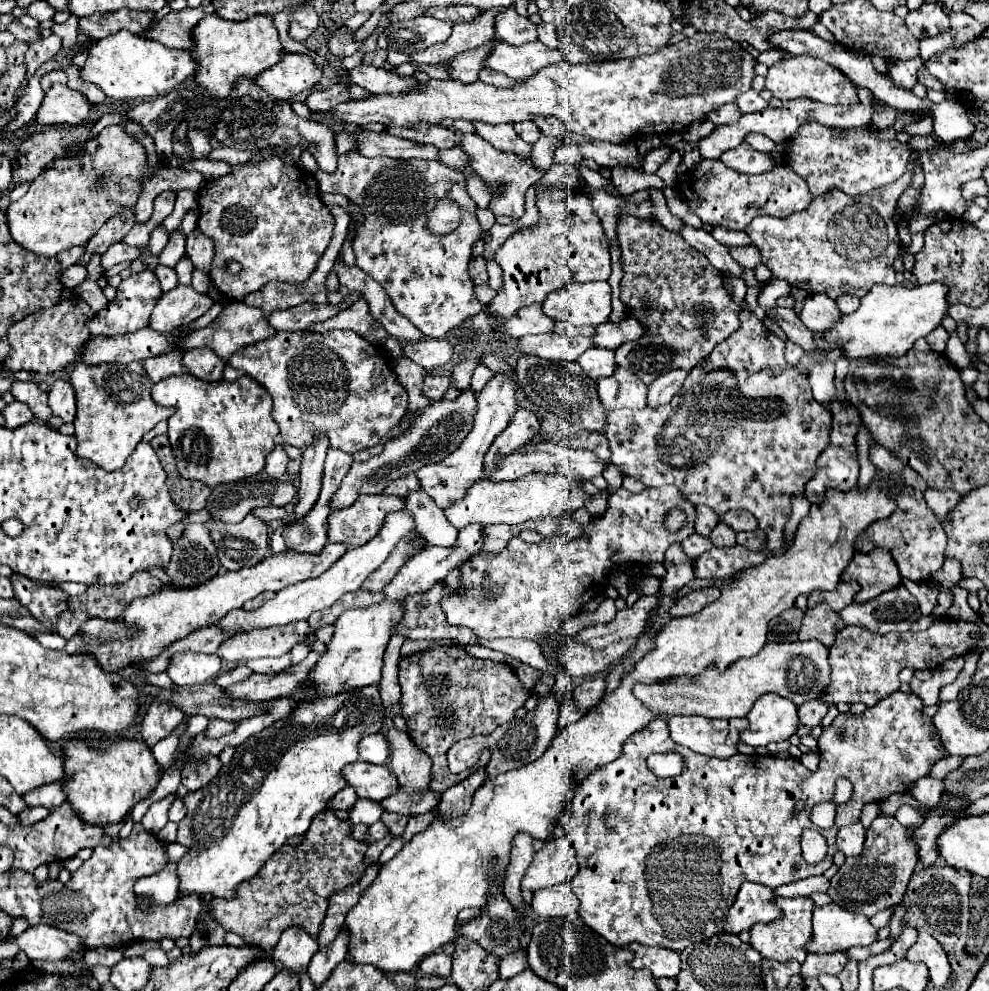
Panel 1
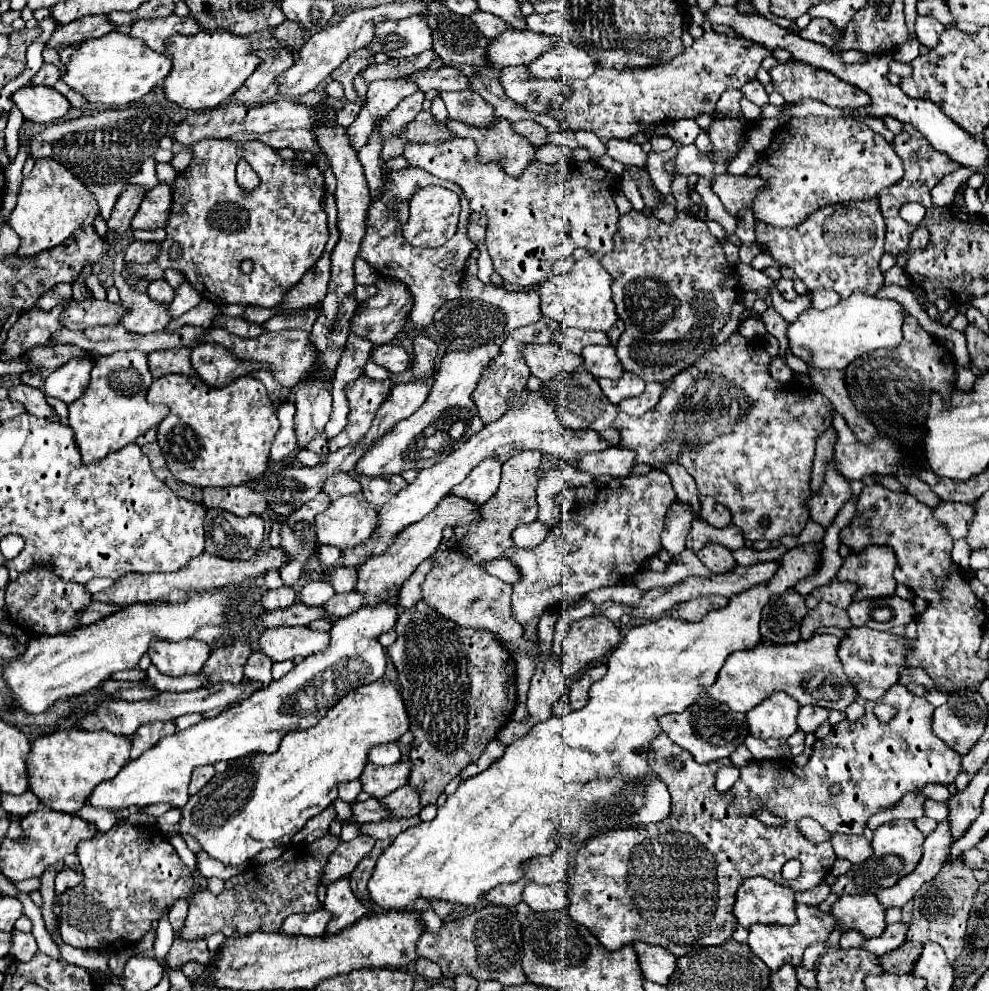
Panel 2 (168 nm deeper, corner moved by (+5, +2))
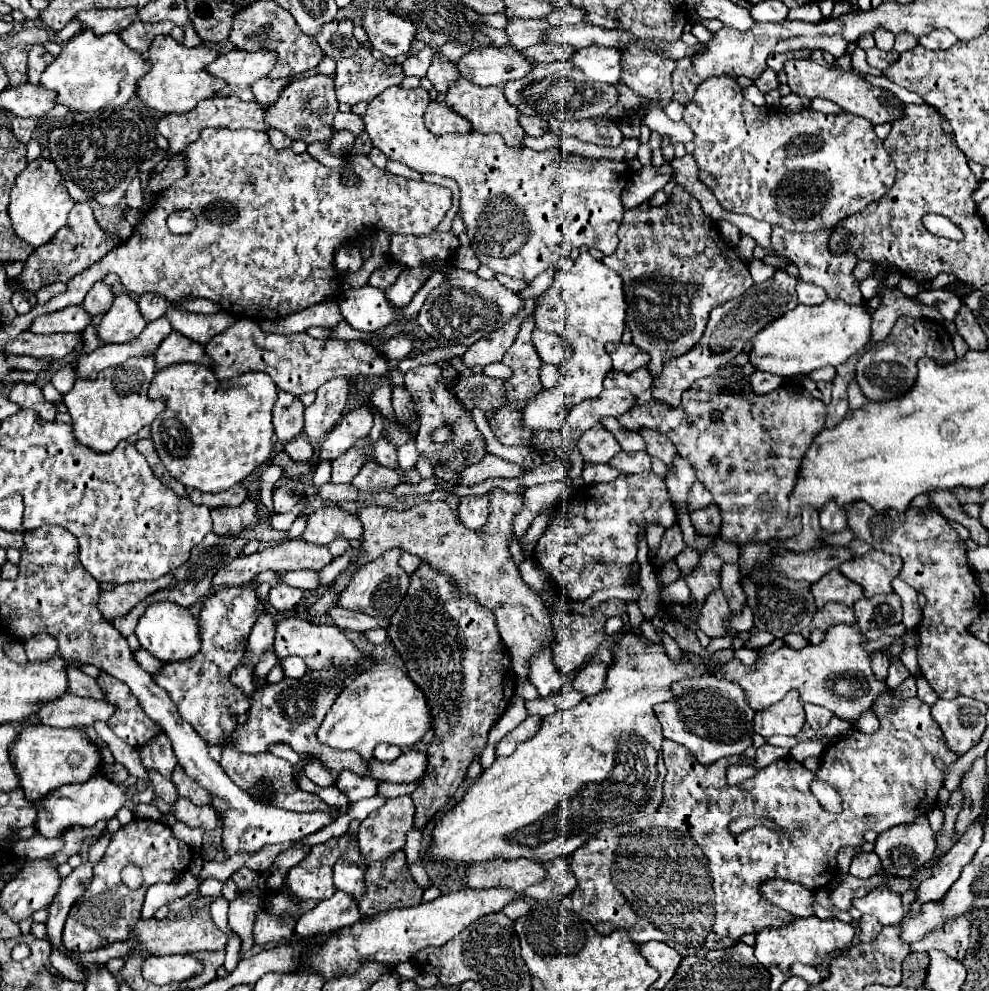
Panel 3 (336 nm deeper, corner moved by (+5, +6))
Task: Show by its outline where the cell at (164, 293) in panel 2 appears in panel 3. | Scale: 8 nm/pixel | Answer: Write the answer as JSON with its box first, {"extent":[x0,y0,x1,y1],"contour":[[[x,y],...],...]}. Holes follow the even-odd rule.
{"extent":[138,295,168,321],"contour":[[[142,295],[138,297],[138,311],[146,321],[154,321],[164,315],[168,303],[158,295]]]}

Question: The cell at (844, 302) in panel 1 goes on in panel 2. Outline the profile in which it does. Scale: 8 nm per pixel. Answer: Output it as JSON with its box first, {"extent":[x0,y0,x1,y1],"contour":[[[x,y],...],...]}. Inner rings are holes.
{"extent":[812,289,840,309],"contour":[[[830,289],[812,291],[812,305],[814,305],[816,309],[834,307],[838,301],[840,301],[840,295],[836,295],[836,291],[830,291]]]}

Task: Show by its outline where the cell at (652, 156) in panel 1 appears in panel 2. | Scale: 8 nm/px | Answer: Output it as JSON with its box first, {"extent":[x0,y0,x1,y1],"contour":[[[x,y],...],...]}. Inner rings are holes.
{"extent":[608,139,648,167],"contour":[[[612,139],[608,143],[608,155],[624,165],[636,165],[636,167],[646,167],[648,161],[648,153],[638,145],[638,143],[630,143],[630,141],[618,141]]]}

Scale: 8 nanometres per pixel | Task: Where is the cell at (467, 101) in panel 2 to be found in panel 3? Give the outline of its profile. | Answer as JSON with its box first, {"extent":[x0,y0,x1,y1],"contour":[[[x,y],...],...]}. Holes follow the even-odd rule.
{"extent":[426,49,458,93],"contour":[[[434,49],[434,63],[428,67],[426,77],[432,81],[438,93],[444,93],[448,83],[452,83],[452,79],[458,77],[458,67],[456,63],[450,63],[444,55],[440,55],[438,49]]]}

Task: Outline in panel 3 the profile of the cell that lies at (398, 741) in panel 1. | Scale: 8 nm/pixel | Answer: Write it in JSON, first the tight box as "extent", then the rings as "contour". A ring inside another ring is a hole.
{"extent":[358,795,414,865],"contour":[[[408,795],[404,797],[396,797],[396,799],[388,799],[384,807],[372,811],[358,829],[358,847],[360,847],[360,859],[362,865],[372,865],[376,861],[384,861],[390,855],[394,855],[396,851],[402,851],[406,845],[406,833],[412,829],[412,821],[414,821],[414,803]]]}

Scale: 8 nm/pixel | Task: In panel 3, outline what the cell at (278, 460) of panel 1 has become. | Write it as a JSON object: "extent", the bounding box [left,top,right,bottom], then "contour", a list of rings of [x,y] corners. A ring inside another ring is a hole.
{"extent":[274,391,304,441],"contour":[[[278,391],[278,401],[274,403],[274,431],[280,441],[290,441],[300,435],[304,427],[304,405],[300,397],[286,391]]]}

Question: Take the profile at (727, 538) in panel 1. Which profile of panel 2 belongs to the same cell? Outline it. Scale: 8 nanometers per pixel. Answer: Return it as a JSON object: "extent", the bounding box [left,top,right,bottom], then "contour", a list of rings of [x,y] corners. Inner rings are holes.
{"extent":[696,543,736,573],"contour":[[[706,543],[696,555],[714,573],[726,573],[736,565],[732,551],[724,545],[718,545],[718,543]]]}

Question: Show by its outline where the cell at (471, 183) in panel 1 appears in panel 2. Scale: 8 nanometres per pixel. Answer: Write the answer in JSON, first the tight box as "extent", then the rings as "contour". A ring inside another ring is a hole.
{"extent":[468,223,486,247],"contour":[[[475,223],[468,224],[468,235],[476,247],[485,240],[486,229]]]}

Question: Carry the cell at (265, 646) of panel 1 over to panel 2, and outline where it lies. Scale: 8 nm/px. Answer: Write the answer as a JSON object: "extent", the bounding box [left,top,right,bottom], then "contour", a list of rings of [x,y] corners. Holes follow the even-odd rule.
{"extent":[258,627,328,661],"contour":[[[276,627],[266,629],[258,637],[258,647],[272,661],[286,661],[296,657],[308,657],[324,649],[328,633],[312,631],[308,627]]]}

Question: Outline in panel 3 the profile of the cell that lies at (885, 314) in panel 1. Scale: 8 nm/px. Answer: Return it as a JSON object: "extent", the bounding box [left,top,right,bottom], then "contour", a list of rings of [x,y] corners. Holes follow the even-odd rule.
{"extent":[748,299,872,379],"contour":[[[830,299],[814,307],[796,305],[792,311],[784,313],[754,335],[748,355],[750,365],[754,365],[758,371],[766,371],[784,379],[794,375],[808,375],[826,365],[836,367],[870,341],[870,323],[872,317],[866,305],[850,307],[848,303]]]}

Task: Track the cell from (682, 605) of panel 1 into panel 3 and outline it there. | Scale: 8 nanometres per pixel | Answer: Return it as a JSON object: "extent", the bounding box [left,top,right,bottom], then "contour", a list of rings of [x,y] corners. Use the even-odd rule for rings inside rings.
{"extent":[698,591,732,639],"contour":[[[714,591],[714,595],[708,595],[708,599],[704,601],[704,605],[700,609],[698,625],[700,625],[702,633],[706,633],[710,639],[724,637],[730,633],[726,627],[730,617],[732,615],[730,615],[730,607],[726,603],[726,597],[722,595],[722,591]]]}

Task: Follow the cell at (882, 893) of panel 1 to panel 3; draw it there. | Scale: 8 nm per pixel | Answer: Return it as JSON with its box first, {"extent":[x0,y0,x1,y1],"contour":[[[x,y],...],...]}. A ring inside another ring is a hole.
{"extent":[876,815,936,877],"contour":[[[924,815],[914,823],[892,827],[876,839],[876,855],[884,871],[898,877],[910,877],[934,855],[934,849],[936,833],[930,829]]]}

